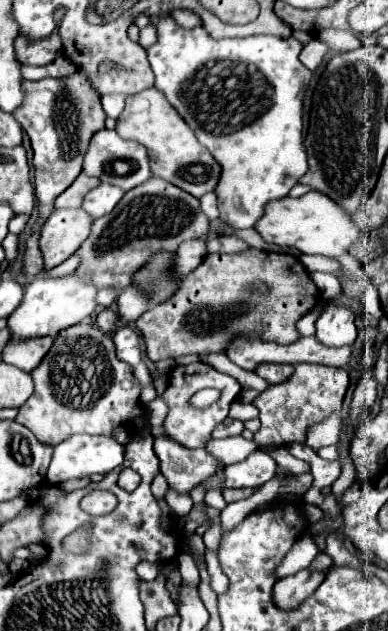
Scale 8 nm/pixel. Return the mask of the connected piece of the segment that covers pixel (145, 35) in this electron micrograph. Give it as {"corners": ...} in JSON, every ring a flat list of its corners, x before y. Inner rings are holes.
{"corners":[[152,23,146,25,144,29,140,29,140,39,138,39,138,43,140,43,144,49,148,49,150,45,156,43,156,27,154,27]]}

